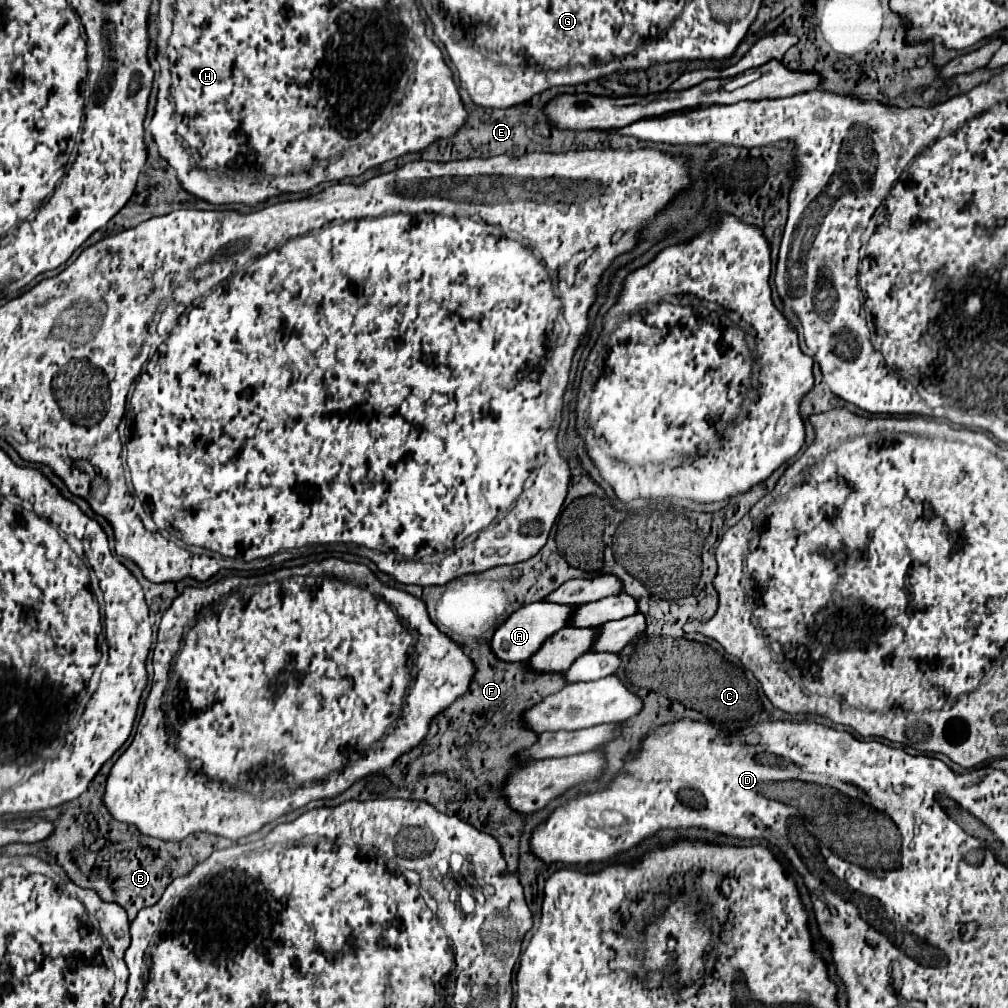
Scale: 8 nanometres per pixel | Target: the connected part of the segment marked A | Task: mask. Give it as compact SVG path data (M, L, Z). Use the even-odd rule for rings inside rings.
M550 602L528 604L528 606L520 608L520 610L516 610L514 614L510 614L496 628L496 632L494 632L492 640L490 640L490 648L492 648L492 652L496 654L498 660L524 662L540 648L540 644L544 644L546 638L550 638L554 632L558 632L560 628L566 626L572 610L574 610L574 606L566 606L566 604L550 604Z

